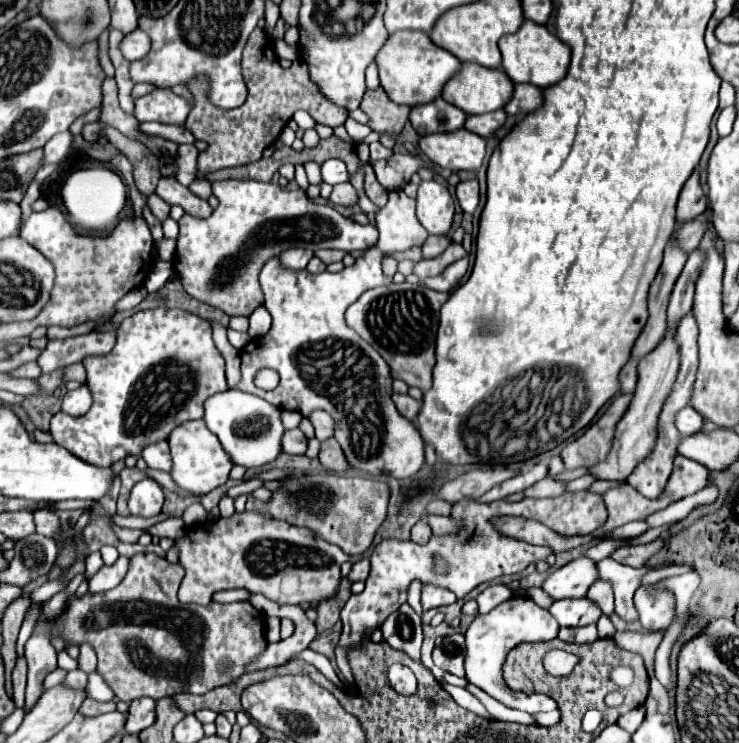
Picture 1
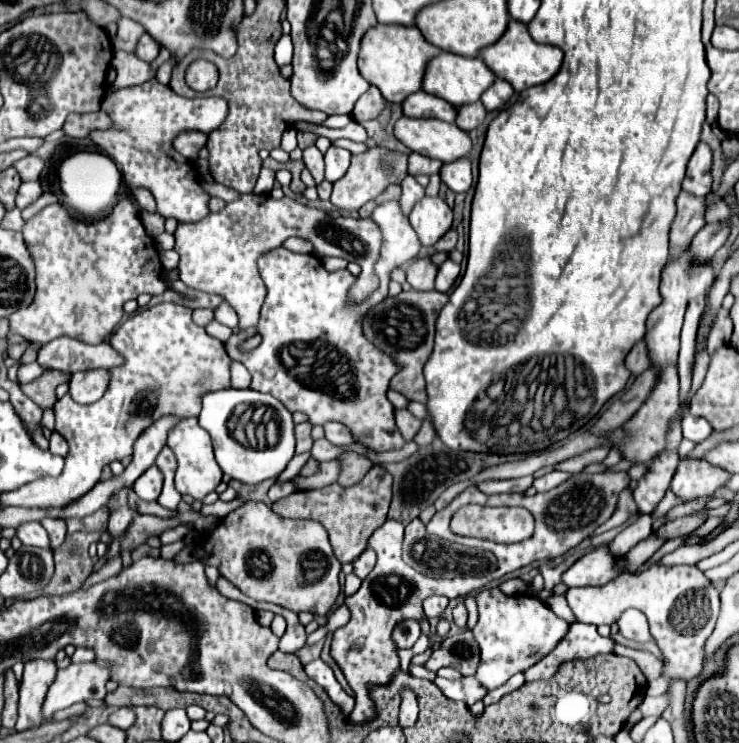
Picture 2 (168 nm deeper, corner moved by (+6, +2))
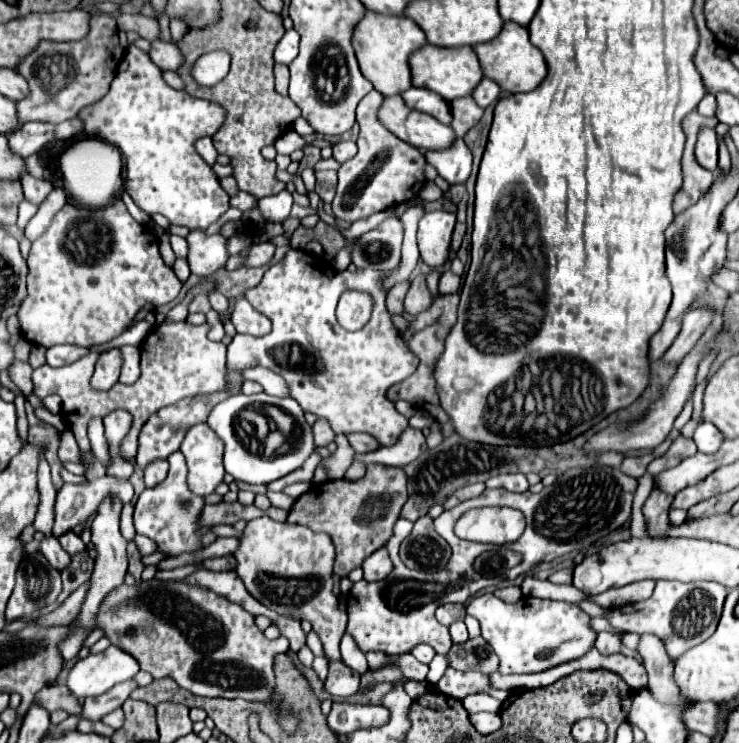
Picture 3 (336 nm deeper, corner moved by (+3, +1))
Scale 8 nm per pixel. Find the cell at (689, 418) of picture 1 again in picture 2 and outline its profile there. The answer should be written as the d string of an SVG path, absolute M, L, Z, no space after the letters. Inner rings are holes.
M685 415L681 427L683 427L683 437L693 443L701 443L713 433L713 427L705 419L693 415Z

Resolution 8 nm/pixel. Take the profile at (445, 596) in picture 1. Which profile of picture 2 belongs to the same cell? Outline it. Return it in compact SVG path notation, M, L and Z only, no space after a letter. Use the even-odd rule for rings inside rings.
M433 595L433 597L425 599L425 603L423 603L425 615L427 615L429 619L431 619L431 617L439 619L439 617L441 617L441 613L445 611L447 603L449 603L449 599L445 599L445 597L441 597L441 595Z

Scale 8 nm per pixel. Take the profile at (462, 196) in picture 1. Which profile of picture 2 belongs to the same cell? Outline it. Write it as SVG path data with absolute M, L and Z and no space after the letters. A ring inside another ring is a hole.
M457 159L451 163L443 163L441 181L455 193L465 193L471 187L471 163L469 159Z

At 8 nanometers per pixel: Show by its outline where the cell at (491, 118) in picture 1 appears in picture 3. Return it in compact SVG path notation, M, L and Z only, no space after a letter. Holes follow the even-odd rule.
M464 96L464 98L456 98L450 102L450 108L452 108L452 128L456 132L458 138L462 138L472 126L476 126L484 114L484 108L480 108L472 96Z

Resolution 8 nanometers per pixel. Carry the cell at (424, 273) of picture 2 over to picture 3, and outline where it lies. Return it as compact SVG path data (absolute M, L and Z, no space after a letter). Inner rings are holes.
M420 274L420 276L416 276L412 280L412 286L410 286L408 294L406 294L404 312L406 314L416 314L416 312L426 310L430 304L432 304L432 292L426 286L426 276Z

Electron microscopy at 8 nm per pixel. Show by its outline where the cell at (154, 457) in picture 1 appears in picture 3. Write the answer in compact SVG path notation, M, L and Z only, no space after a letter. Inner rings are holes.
M174 452L168 456L168 478L156 486L154 490L144 490L140 494L136 506L134 506L134 526L138 534L144 534L152 538L158 544L160 552L168 552L170 556L178 556L182 552L192 552L202 548L200 546L200 534L198 534L198 514L204 506L204 500L190 492L186 486L186 462L182 452Z

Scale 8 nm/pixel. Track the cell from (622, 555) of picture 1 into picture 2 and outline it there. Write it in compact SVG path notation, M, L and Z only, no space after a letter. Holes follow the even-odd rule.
M687 515L687 517L679 517L673 519L669 523L665 523L661 529L657 529L657 535L665 537L665 539L675 539L675 537L683 537L691 531L695 531L697 527L701 527L705 523L707 515Z

